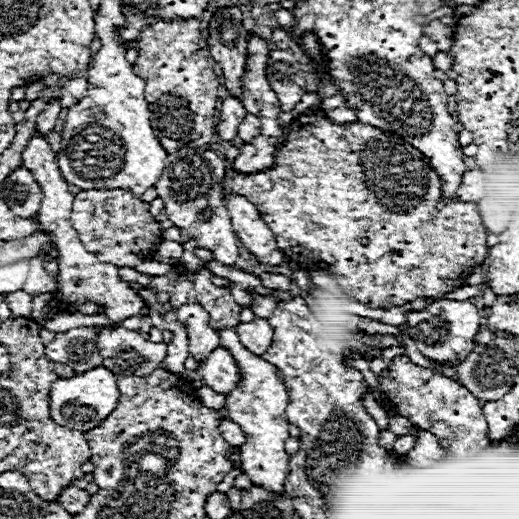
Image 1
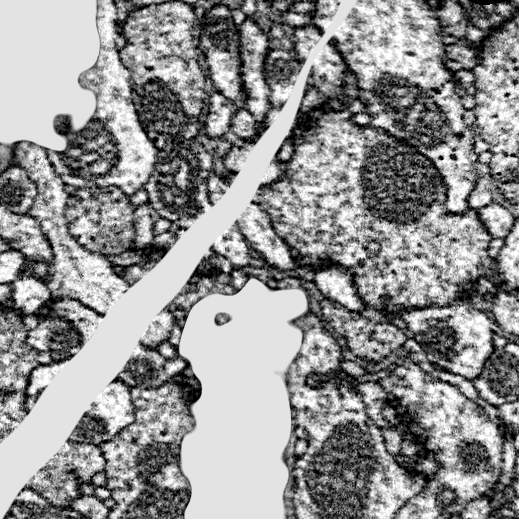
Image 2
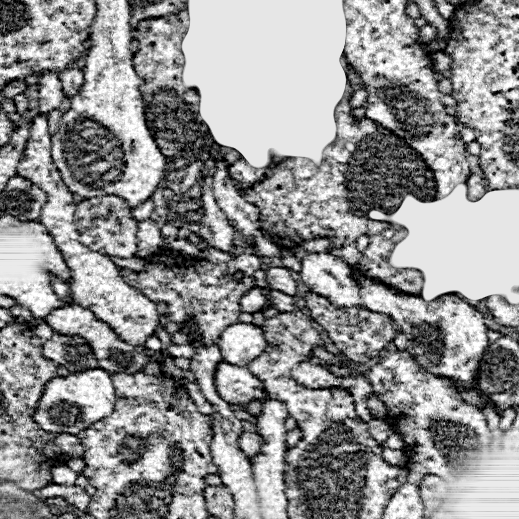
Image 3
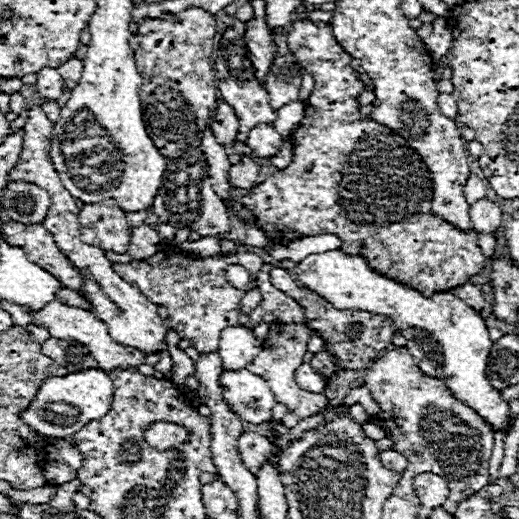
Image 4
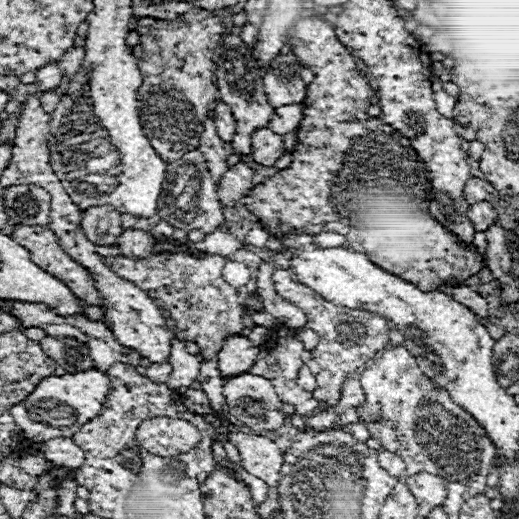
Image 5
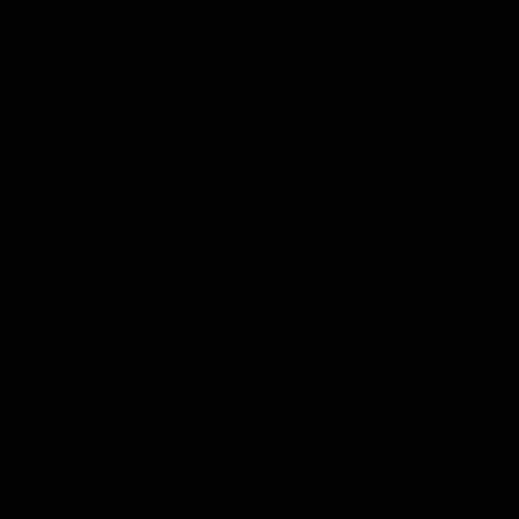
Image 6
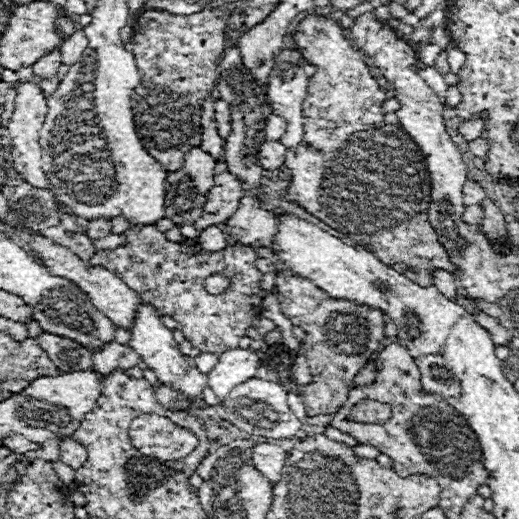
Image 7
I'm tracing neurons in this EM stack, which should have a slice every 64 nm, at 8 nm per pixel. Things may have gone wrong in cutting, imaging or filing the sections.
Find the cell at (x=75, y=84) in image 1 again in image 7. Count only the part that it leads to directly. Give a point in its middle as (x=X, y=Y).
(x=71, y=52)

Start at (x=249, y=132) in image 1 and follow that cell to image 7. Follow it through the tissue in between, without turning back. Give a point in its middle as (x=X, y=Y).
(x=271, y=156)

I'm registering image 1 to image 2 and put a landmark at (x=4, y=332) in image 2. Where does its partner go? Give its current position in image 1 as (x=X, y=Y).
(x=20, y=344)

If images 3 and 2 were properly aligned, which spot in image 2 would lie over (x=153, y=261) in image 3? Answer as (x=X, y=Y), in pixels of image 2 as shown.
(x=142, y=253)

